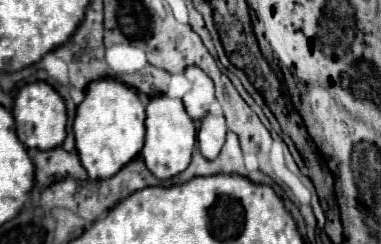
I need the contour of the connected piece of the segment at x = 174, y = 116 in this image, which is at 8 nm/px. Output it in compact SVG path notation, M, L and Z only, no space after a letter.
M167 94L153 96L145 106L145 114L147 114L145 118L147 134L139 156L145 160L151 174L155 174L161 180L183 172L191 162L191 154L195 148L195 134L197 134L195 122L187 114L183 102L179 98L169 98Z

